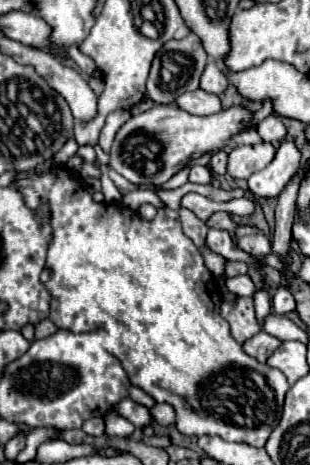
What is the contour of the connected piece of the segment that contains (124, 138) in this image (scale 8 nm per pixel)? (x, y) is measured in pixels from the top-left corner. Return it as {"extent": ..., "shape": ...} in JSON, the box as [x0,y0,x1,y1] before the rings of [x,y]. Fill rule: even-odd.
{"extent":[109,104,251,186],"shape":[[[157,104],[151,110],[131,116],[117,132],[113,146],[109,150],[109,166],[125,176],[129,182],[139,186],[159,186],[165,184],[175,172],[179,172],[191,158],[201,158],[207,150],[217,152],[229,144],[231,134],[249,130],[251,112],[233,106],[215,116],[193,116],[177,106]]]}

